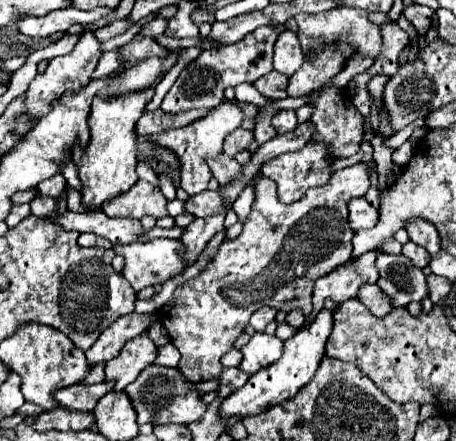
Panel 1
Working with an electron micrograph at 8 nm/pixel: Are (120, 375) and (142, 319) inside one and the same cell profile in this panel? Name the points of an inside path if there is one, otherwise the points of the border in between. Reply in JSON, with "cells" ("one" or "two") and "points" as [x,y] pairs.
{"cells":"two","points":[[105,363],[108,363],[112,358],[116,358],[128,340],[137,338],[140,334],[146,332]]}

